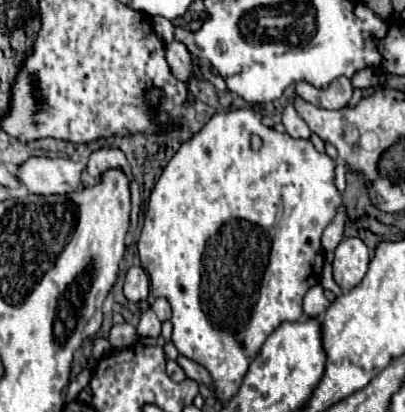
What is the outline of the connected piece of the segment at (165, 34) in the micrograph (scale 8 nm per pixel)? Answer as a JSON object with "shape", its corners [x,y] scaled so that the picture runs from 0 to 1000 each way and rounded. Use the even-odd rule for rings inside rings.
{"shape":[[[380,39],[380,68],[385,68],[385,78],[395,83],[395,92],[400,92],[405,102],[425,102],[425,97],[430,97],[430,58],[415,53],[410,44]]]}

